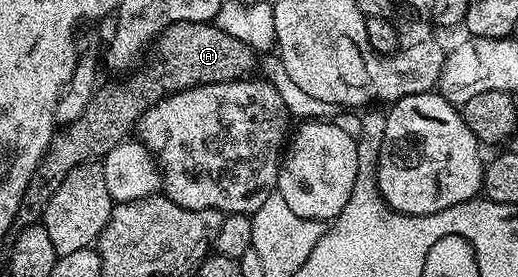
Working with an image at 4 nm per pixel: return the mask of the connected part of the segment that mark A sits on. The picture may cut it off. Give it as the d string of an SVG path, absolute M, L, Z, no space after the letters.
M179 21L166 27L155 40L155 49L156 54L153 55L152 62L144 70L141 68L139 71L133 72L129 76L133 77L129 79L128 85L108 85L105 89L97 88L86 111L82 111L82 115L78 115L78 119L74 119L74 123L65 125L53 133L52 141L44 153L44 158L38 163L36 174L30 179L30 183L22 195L22 203L18 207L18 221L21 226L37 224L38 211L42 211L46 207L46 203L50 203L50 199L54 199L54 191L58 191L58 187L62 187L62 179L66 179L66 175L70 175L70 171L74 171L74 167L99 162L107 153L114 151L114 147L118 147L118 143L129 140L140 117L154 103L158 103L163 97L170 96L171 93L177 93L195 85L226 83L247 78L251 74L248 72L252 68L255 70L258 65L257 54L251 47L242 40L234 39L232 35L220 31L215 24L206 21Z

